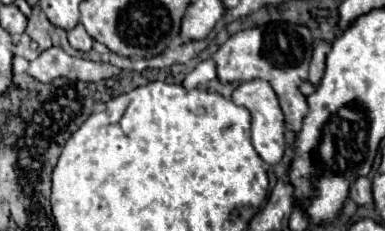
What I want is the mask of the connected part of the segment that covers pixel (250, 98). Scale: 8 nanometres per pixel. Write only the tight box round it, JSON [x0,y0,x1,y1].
[232,80,286,164]

